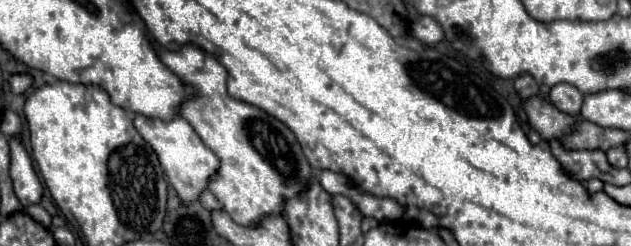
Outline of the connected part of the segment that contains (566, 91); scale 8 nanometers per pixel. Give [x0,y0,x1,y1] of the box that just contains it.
[550,83,584,117]

